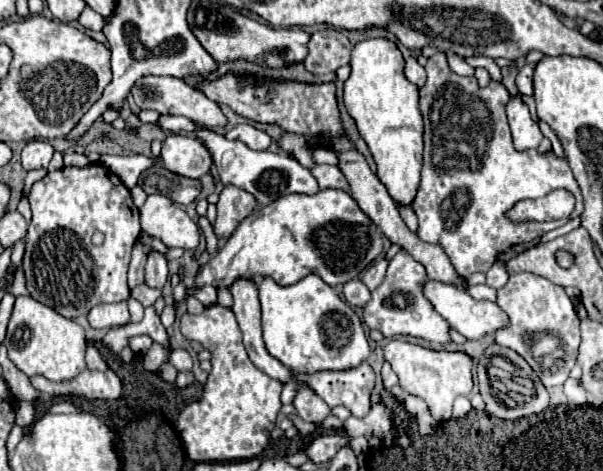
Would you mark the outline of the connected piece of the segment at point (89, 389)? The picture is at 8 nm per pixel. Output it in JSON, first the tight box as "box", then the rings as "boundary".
{"box":[31,370,121,400],"boundary":[[[83,370],[79,376],[63,384],[57,384],[39,376],[39,378],[31,378],[31,384],[45,396],[75,394],[75,396],[85,396],[85,398],[113,400],[113,398],[119,398],[121,394],[121,380],[113,370],[105,370],[105,372]]]}

